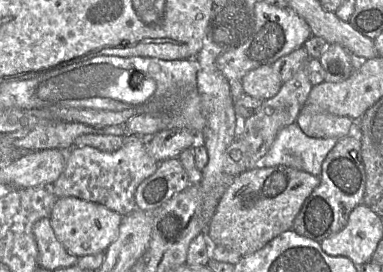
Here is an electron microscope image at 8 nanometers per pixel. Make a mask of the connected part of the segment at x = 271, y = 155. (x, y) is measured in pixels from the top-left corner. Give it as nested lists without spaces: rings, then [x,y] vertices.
[[[294,122],[278,132],[258,167],[283,165],[320,176],[322,163],[337,141],[336,138],[309,137]]]

